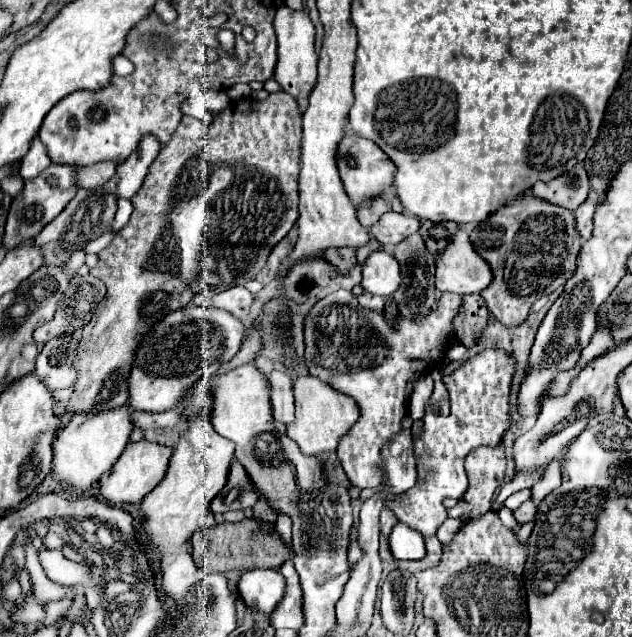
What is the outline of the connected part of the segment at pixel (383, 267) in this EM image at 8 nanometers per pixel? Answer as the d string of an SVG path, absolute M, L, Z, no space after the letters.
M375 250L363 264L363 280L361 286L371 292L379 294L383 298L389 298L403 282L401 266L393 258L393 254L385 250Z

